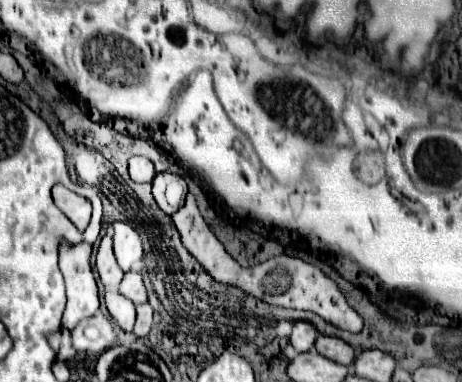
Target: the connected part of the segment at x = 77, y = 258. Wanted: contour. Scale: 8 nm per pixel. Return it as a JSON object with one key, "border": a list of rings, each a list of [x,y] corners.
{"border":[[[66,241],[59,246],[59,268],[66,279],[66,311],[62,316],[62,327],[74,329],[82,319],[92,317],[98,307],[98,287],[90,267],[92,245],[78,243],[68,247]]]}

